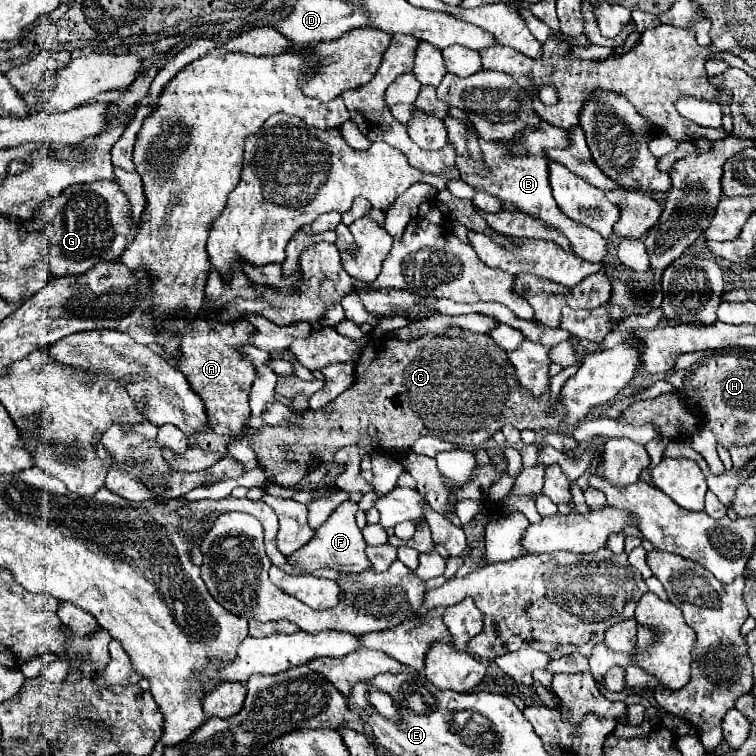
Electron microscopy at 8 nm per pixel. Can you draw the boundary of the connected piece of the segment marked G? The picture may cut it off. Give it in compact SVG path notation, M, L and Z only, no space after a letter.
M97 180L93 184L75 184L63 192L63 206L59 220L53 222L49 268L53 278L65 274L83 274L101 260L117 260L125 248L135 240L131 230L129 200L119 188L117 180Z

